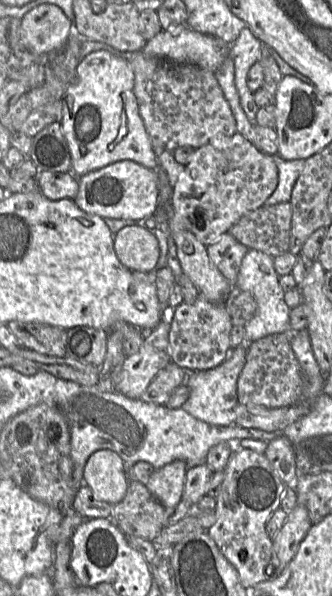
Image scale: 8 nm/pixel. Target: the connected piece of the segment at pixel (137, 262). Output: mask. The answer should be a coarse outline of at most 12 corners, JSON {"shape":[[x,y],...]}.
{"shape":[[142,226],[120,229],[113,247],[131,271],[150,272],[157,238]]}

